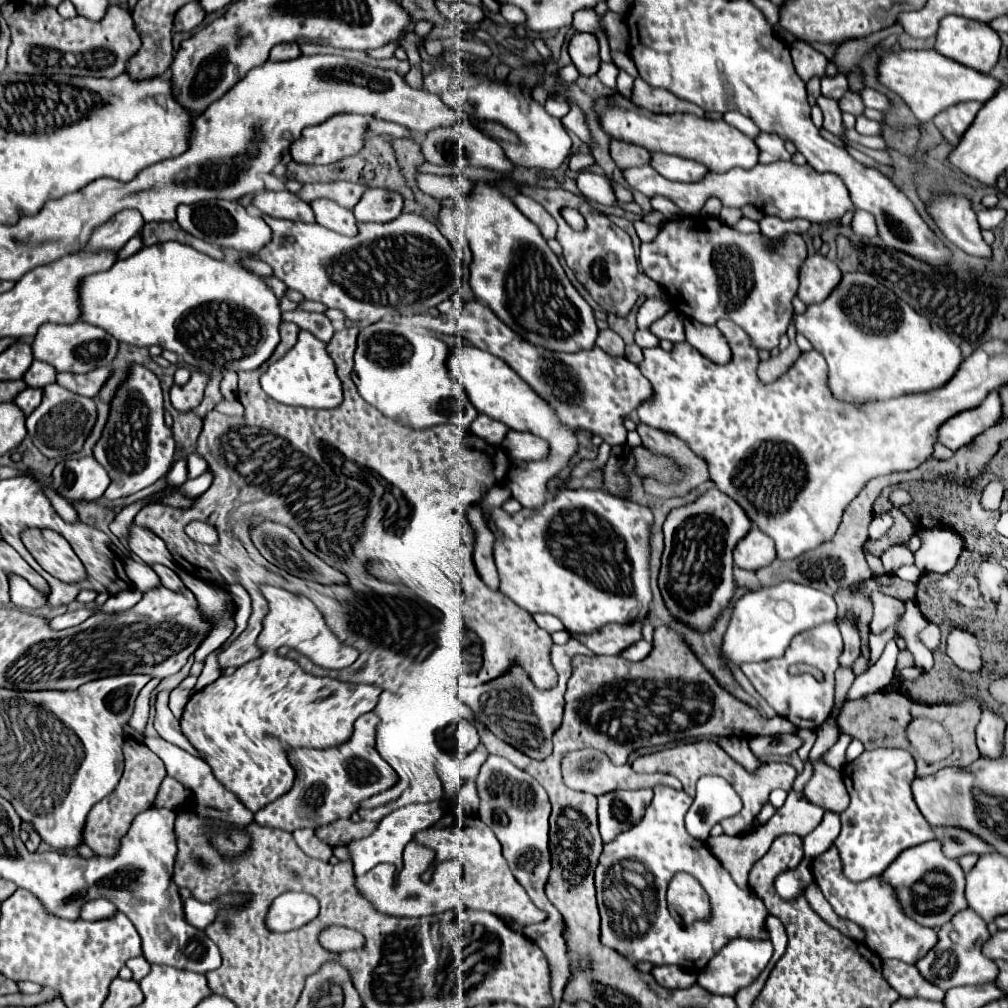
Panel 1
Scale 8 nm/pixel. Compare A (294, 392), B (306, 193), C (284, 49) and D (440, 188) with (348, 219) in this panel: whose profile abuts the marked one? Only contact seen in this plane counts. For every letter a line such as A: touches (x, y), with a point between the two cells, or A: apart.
A: apart
B: touches (332, 201)
C: apart
D: apart

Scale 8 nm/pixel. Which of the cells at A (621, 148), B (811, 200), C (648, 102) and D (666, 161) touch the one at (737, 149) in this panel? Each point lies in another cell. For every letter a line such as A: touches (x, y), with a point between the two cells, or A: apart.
A: touches (631, 142)
B: touches (732, 168)
C: touches (663, 113)
D: touches (682, 157)

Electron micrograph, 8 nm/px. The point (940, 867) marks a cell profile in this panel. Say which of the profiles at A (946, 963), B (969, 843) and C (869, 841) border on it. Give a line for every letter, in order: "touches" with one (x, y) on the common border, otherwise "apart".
A: touches (957, 912)
B: touches (943, 851)
C: touches (904, 850)

